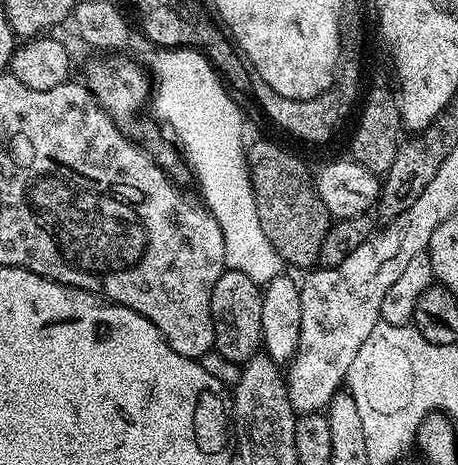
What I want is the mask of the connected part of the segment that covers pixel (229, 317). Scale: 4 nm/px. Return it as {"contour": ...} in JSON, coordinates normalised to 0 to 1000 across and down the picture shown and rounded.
{"contour":[[[489,578],[487,589],[465,611],[465,714],[469,716],[469,751],[504,778],[528,783],[541,778],[555,761],[568,759],[574,742],[570,714],[570,654],[574,626],[568,609],[555,606],[535,585]]]}

